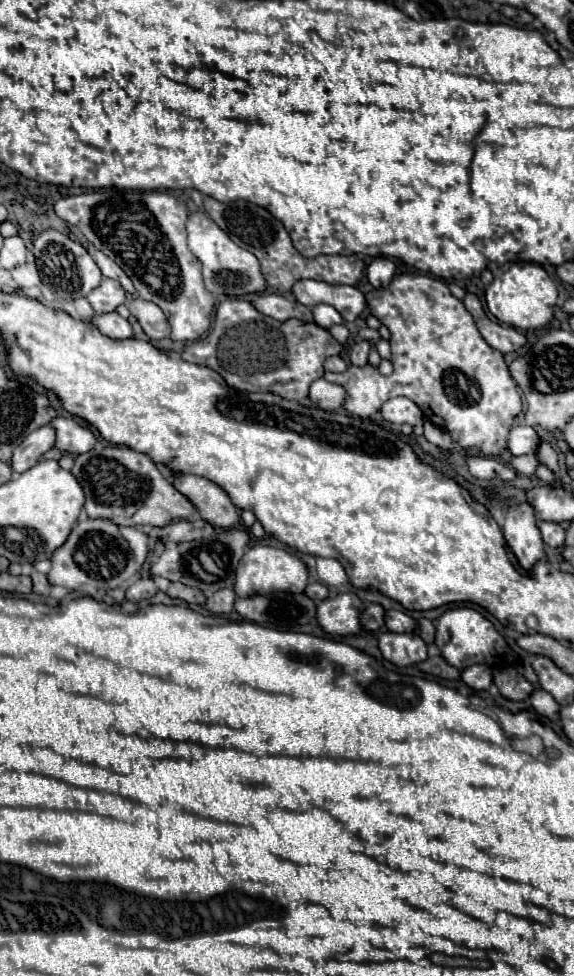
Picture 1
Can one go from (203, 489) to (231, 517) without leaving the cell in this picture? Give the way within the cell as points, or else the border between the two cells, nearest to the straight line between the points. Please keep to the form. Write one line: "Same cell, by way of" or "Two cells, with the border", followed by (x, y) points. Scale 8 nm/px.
Same cell, by way of (213, 496), (224, 514)

